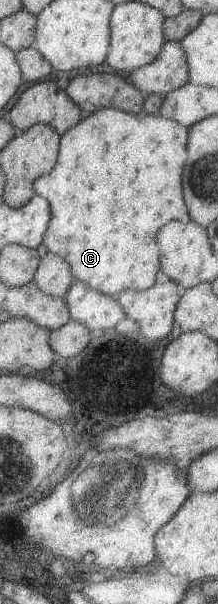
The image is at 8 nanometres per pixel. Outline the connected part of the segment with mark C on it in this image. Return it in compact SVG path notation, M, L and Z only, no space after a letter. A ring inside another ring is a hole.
M108 107L91 113L91 115L88 115L76 125L73 125L68 131L61 134L62 153L57 153L58 165L54 164L54 169L51 169L50 173L41 175L33 181L34 193L40 195L40 197L45 197L46 201L49 201L50 209L54 209L49 219L49 227L46 228L45 237L42 240L42 244L48 251L47 253L53 253L58 255L58 257L65 258L69 262L76 282L86 282L86 285L104 295L116 297L125 289L134 291L148 289L151 285L154 285L156 273L160 269L160 254L155 240L155 234L158 229L166 222L172 221L172 219L182 223L190 221L190 216L186 213L186 205L184 205L182 187L180 187L181 171L187 156L187 127L182 127L182 125L178 125L177 121L172 121L171 118L163 118L160 115L148 115L143 112L134 115L133 113L126 113L125 111ZM112 185L114 185L114 193L116 193L116 205L114 207L112 207Z

